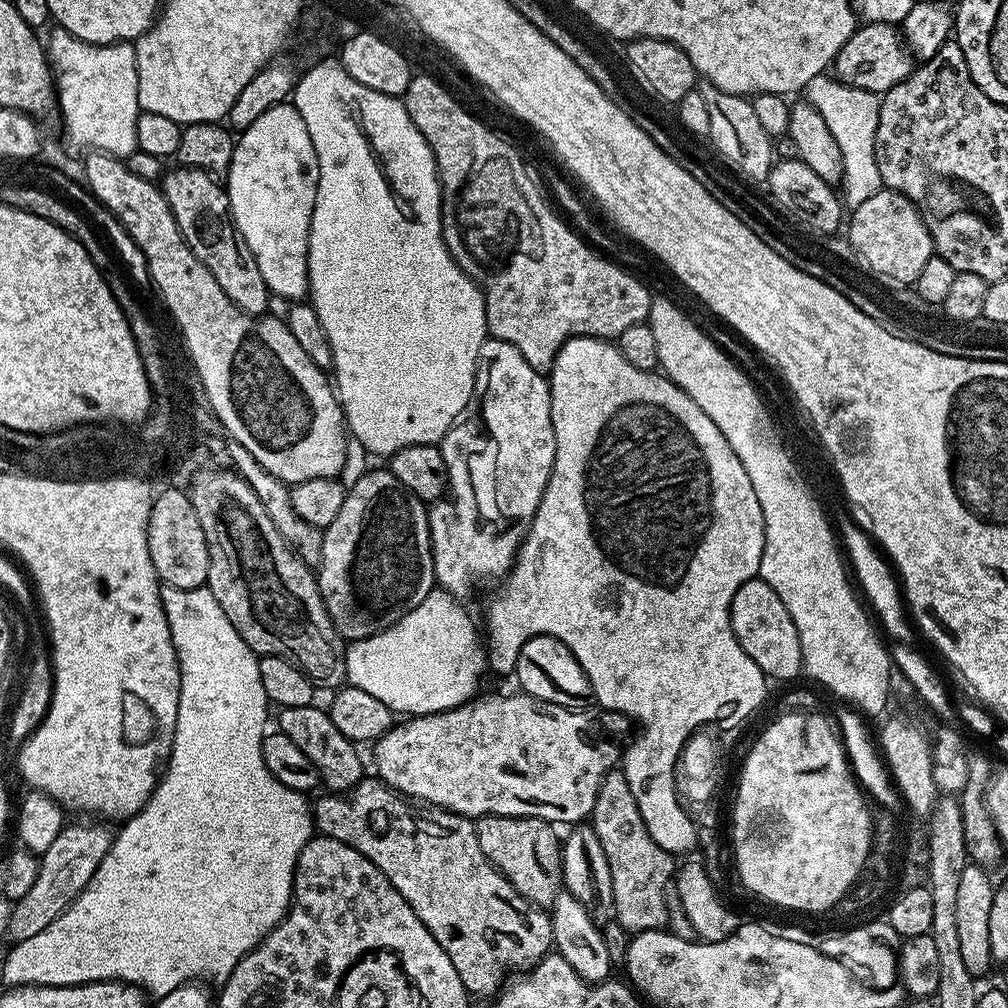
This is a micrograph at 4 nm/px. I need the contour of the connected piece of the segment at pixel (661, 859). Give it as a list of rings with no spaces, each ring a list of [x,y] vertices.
[[[613,770],[602,778],[602,786],[598,786],[598,798],[594,798],[594,810],[590,817],[592,829],[598,834],[598,842],[602,842],[602,850],[606,850],[606,862],[610,862],[610,878],[612,879],[612,906],[614,919],[629,934],[660,930],[668,924],[666,889],[673,883],[673,853],[662,850],[654,838],[646,830],[646,822],[642,822],[642,814],[638,810],[638,802],[634,802],[634,794],[630,794],[630,784],[626,782],[623,771]]]

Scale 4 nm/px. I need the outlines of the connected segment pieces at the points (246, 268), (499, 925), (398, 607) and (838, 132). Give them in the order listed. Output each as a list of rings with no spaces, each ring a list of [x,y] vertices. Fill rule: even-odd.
[[[176,166],[173,172],[172,169],[165,171],[162,191],[174,214],[174,222],[178,222],[182,238],[200,259],[202,266],[214,274],[214,282],[222,286],[226,298],[230,298],[230,302],[234,302],[234,306],[238,306],[248,316],[265,315],[269,311],[270,293],[258,270],[258,262],[254,262],[254,254],[250,254],[250,246],[238,239],[236,226],[232,222],[227,187],[201,168]]]
[[[365,778],[352,787],[350,795],[324,794],[317,804],[315,801],[314,828],[317,833],[332,836],[338,842],[353,844],[386,874],[394,890],[398,890],[414,914],[418,914],[422,926],[434,934],[434,942],[450,954],[450,962],[454,962],[462,986],[473,997],[495,997],[509,974],[519,973],[516,972],[519,968],[527,970],[549,955],[553,947],[551,915],[522,898],[512,883],[489,862],[486,854],[482,854],[476,825],[469,817],[413,802],[379,778]]]
[[[387,470],[368,472],[360,476],[345,491],[342,510],[338,518],[323,529],[322,558],[316,572],[316,581],[322,594],[322,602],[334,622],[334,630],[346,642],[365,640],[375,632],[392,627],[407,612],[414,610],[422,598],[437,587],[432,557],[432,539],[428,525],[428,508],[425,501],[406,490],[398,478]]]
[[[831,75],[815,76],[805,86],[803,95],[807,103],[818,110],[822,122],[830,126],[838,150],[842,150],[840,171],[842,173],[842,200],[849,209],[862,206],[866,198],[878,194],[884,188],[882,174],[878,174],[876,161],[876,131],[881,97],[875,92],[867,92],[849,84],[842,84]],[[844,188],[844,192],[843,192]]]

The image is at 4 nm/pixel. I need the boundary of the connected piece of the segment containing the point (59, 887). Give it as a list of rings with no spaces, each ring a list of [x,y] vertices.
[[[88,822],[92,824],[72,824],[63,827],[50,848],[40,856],[38,879],[34,882],[26,898],[15,901],[12,917],[8,920],[8,932],[13,941],[34,938],[41,930],[46,930],[54,918],[58,918],[82,894],[86,882],[94,878],[94,870],[106,858],[114,839],[114,832],[107,823]]]

